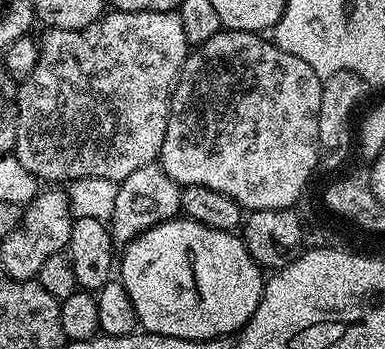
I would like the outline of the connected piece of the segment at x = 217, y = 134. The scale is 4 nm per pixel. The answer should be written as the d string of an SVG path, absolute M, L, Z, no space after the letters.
M222 30L210 38L210 42L195 45L180 67L180 75L172 87L172 101L166 122L166 138L162 138L162 150L158 163L175 184L181 186L210 186L210 190L218 190L218 194L226 194L226 198L234 198L241 208L248 212L258 210L278 210L292 208L295 200L304 192L304 187L312 180L316 172L316 163L320 160L322 149L318 138L318 110L322 110L322 78L310 70L310 65L302 62L302 58L294 58L294 54L286 54L271 39L258 32L234 32Z

